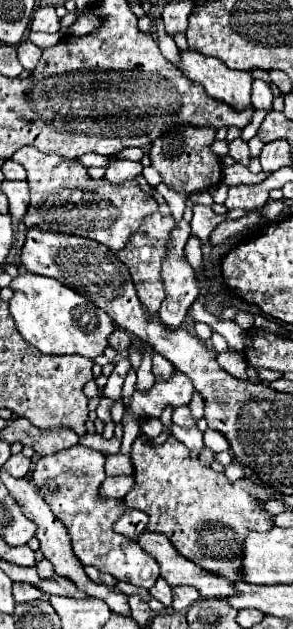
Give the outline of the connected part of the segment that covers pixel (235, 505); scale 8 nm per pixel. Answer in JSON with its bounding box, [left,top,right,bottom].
[123,436,273,580]

